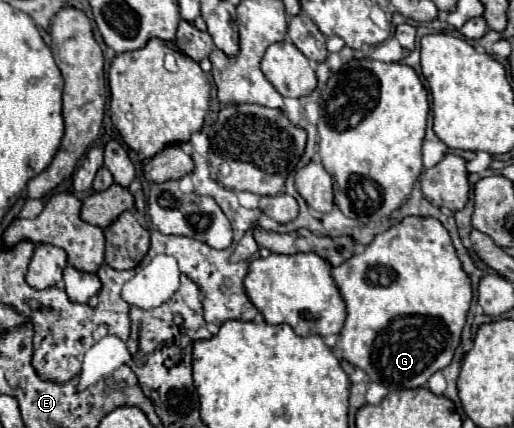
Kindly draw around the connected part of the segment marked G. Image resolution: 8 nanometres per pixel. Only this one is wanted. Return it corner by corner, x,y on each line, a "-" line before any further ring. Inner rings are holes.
404,216
398,224
378,234
366,250
334,268
332,276
344,296
348,312
336,346
342,350
342,356
350,364
362,368
372,382
378,382
388,390
420,388
434,372
452,362
472,302
472,286
470,276
464,272
452,246
450,234
440,220

